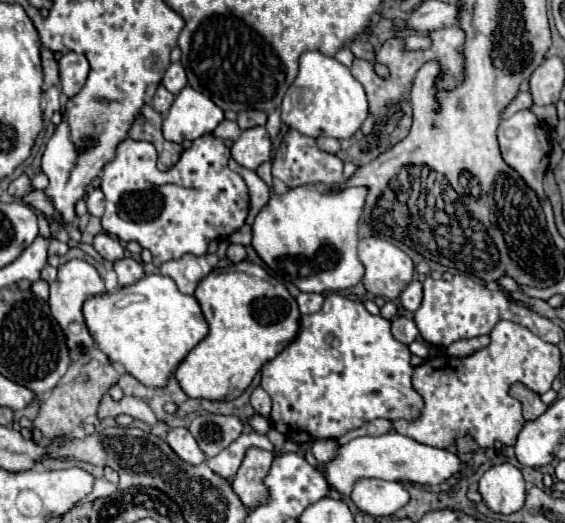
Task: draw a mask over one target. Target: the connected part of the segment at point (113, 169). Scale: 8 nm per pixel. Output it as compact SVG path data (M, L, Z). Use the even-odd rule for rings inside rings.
M203 134L201 138L197 138L197 140L191 142L191 148L183 150L179 162L177 162L171 170L161 172L161 170L157 168L157 164L155 164L155 162L157 162L157 152L155 152L155 148L153 148L149 142L135 142L135 140L131 140L131 138L123 140L123 142L119 144L119 148L117 148L115 158L113 158L113 160L103 168L103 172L101 172L101 190L103 190L103 194L105 194L105 214L103 214L103 218L101 218L103 230L105 230L107 234L115 234L119 240L125 240L125 242L137 240L143 248L151 250L151 254L153 254L153 264L155 264L155 266L161 266L161 264L167 262L167 260L181 258L181 256L187 254L187 252L189 252L189 254L195 254L195 256L207 254L209 242L211 242L211 240L225 240L231 232L235 232L237 228L241 228L241 226L245 224L245 218L247 218L247 212L249 212L249 190L247 190L247 184L245 184L245 180L241 178L241 174L237 174L237 172L233 172L233 170L229 168L229 158L231 158L231 150L223 144L221 138L217 138L215 134Z

